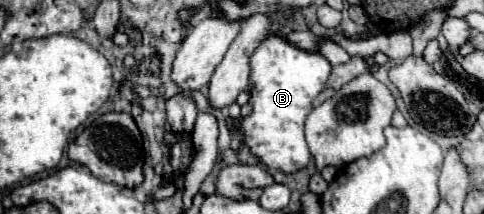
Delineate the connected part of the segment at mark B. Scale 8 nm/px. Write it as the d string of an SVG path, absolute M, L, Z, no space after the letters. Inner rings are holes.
M271 37L265 43L261 43L261 47L257 47L257 51L251 59L253 91L251 91L249 103L253 105L253 113L249 117L241 119L239 131L243 133L245 145L249 145L253 155L269 169L281 169L285 173L293 173L309 163L311 153L309 153L309 147L303 137L303 123L313 109L311 107L313 99L323 91L329 71L331 71L331 65L319 53L301 51L301 49L293 47L285 37Z

